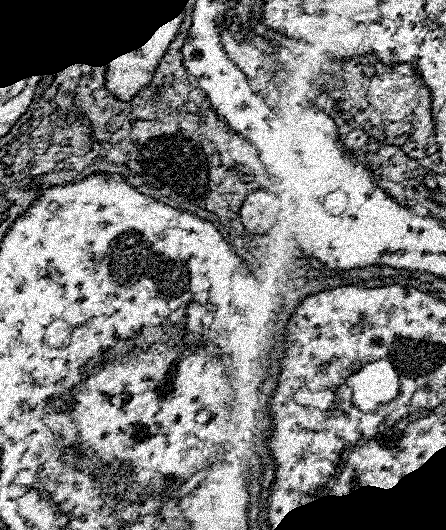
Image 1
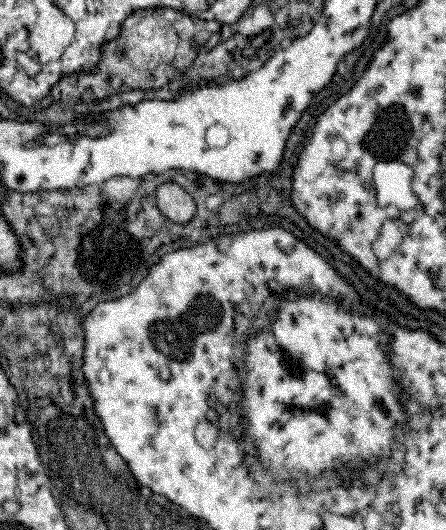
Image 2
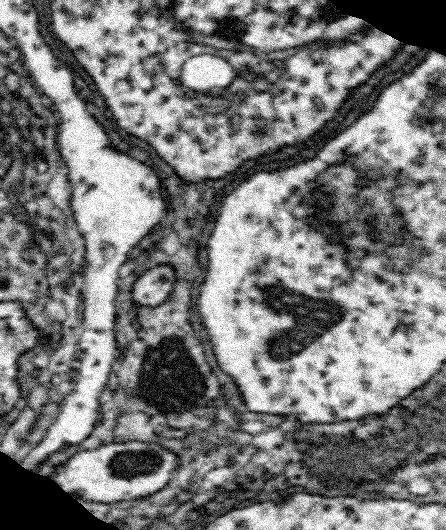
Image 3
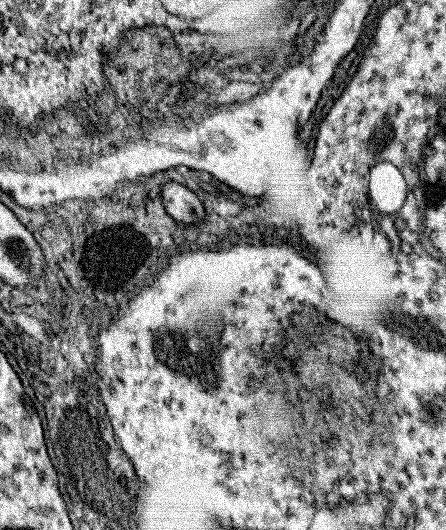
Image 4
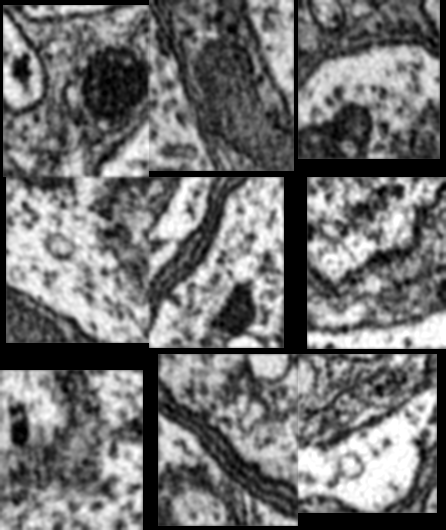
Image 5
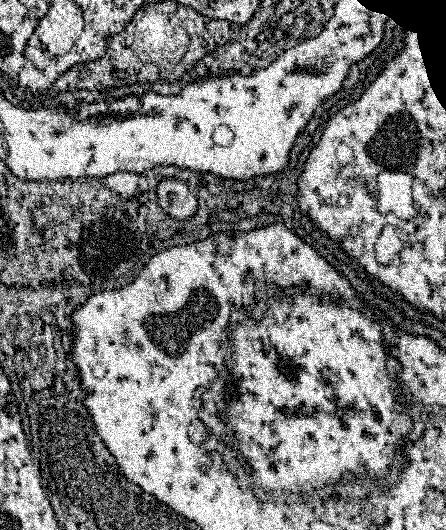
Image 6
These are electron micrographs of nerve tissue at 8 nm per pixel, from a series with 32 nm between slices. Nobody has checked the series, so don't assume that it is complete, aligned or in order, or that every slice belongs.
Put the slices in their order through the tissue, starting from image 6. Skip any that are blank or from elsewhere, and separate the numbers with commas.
6, 2, 1, 5, 4, 3

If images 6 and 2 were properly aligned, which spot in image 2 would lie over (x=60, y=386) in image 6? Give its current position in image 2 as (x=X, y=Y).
(x=66, y=393)

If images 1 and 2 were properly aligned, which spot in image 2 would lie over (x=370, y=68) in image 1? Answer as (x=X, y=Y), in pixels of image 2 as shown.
(x=117, y=52)

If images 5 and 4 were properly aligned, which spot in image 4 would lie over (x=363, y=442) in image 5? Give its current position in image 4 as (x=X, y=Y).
(x=231, y=118)

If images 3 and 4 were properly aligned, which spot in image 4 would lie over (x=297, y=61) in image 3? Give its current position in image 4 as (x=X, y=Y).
(x=428, y=264)

